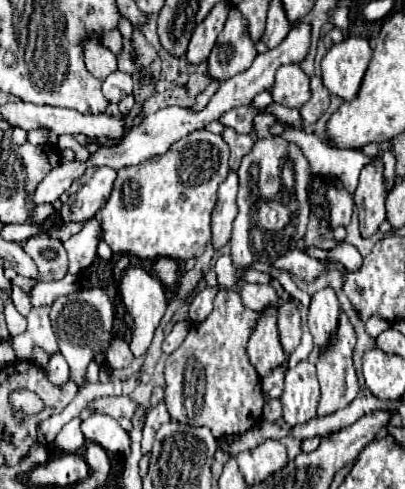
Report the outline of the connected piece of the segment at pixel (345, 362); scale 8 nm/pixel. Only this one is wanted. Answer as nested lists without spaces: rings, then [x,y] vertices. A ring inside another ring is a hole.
[[[340,312],[340,326],[338,326],[338,332],[330,344],[330,348],[322,350],[318,354],[318,382],[320,382],[320,390],[322,390],[322,396],[320,396],[320,404],[318,404],[318,418],[322,416],[328,416],[340,408],[346,408],[360,392],[360,386],[358,386],[358,378],[356,378],[356,372],[354,372],[354,366],[352,366],[352,350],[354,350],[354,328],[350,326],[348,322],[348,316],[344,312]]]

